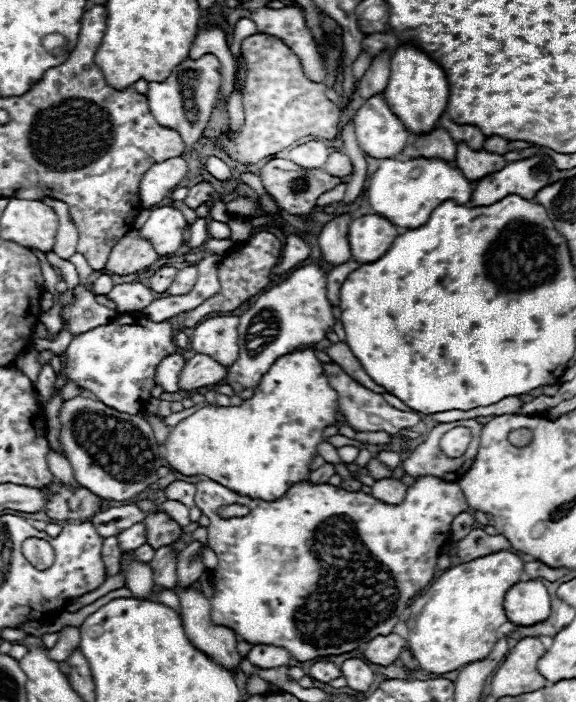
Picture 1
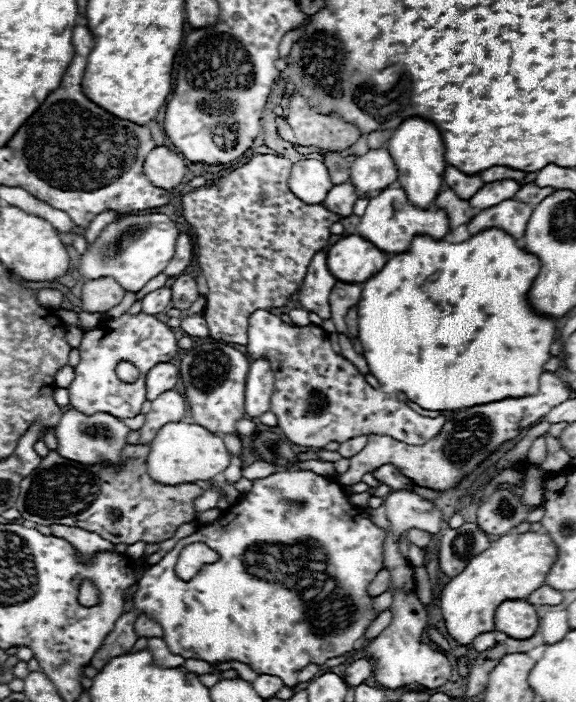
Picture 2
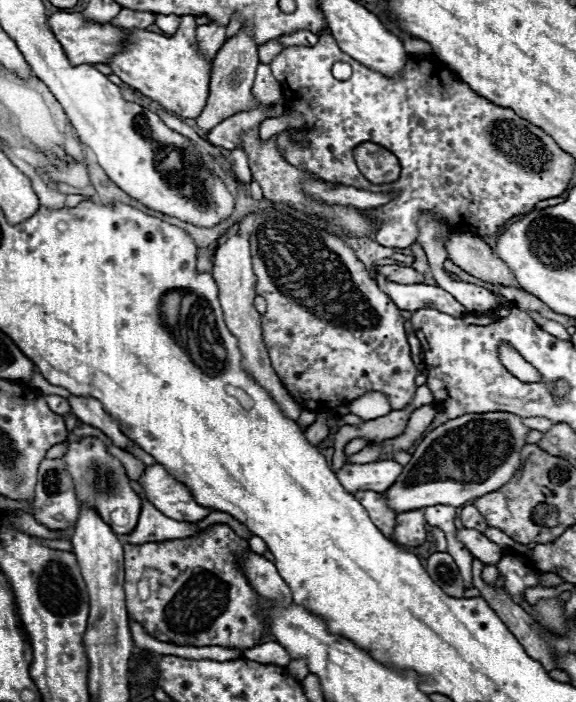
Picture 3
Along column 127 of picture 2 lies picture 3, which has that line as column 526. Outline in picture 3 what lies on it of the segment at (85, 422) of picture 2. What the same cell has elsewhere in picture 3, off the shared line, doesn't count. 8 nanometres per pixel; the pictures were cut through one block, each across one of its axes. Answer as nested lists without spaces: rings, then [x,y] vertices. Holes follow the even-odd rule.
[[[482,412],[482,414],[464,414],[446,424],[428,432],[422,442],[416,446],[412,460],[404,466],[402,474],[398,476],[396,484],[384,492],[388,506],[396,512],[408,512],[428,506],[464,506],[470,500],[476,500],[496,488],[508,484],[508,480],[520,468],[520,450],[526,446],[526,436],[530,428],[522,424],[522,418],[510,412]]]

